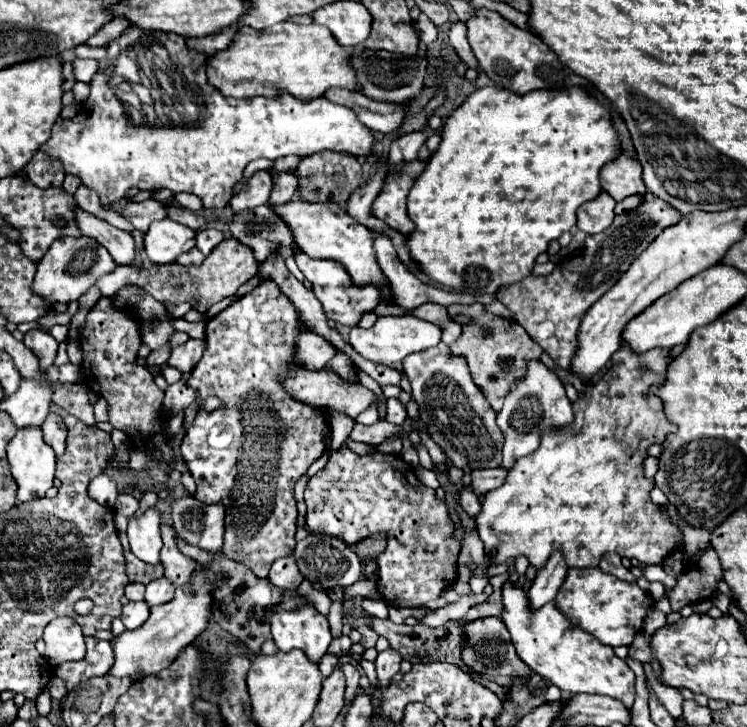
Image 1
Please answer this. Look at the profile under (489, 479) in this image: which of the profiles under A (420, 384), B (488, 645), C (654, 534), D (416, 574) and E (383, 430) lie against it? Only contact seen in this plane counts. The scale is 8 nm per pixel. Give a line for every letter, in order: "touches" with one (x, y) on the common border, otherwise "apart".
A: touches (487, 467)
B: apart
C: touches (497, 487)
D: apart
E: apart

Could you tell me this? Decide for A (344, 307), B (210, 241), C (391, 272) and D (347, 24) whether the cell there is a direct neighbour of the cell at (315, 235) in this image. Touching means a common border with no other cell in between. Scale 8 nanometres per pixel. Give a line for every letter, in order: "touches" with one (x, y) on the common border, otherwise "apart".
A: touches (344, 269)
B: apart
C: touches (381, 268)
D: apart

